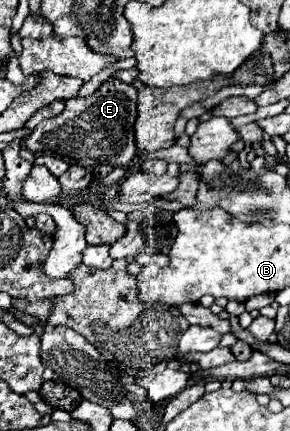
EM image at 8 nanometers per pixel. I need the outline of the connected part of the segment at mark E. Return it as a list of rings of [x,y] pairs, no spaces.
[[[112,77],[112,81],[96,89],[94,95],[66,99],[64,111],[40,123],[24,141],[24,147],[34,155],[56,153],[58,157],[70,159],[88,169],[94,169],[104,163],[112,167],[128,167],[138,153],[134,137],[136,117],[138,91],[132,85],[126,85]]]

